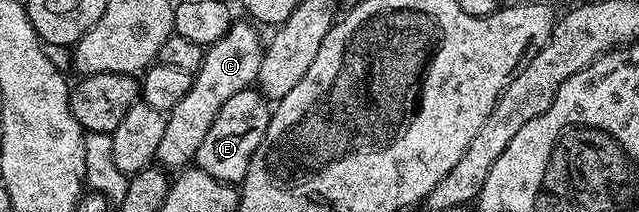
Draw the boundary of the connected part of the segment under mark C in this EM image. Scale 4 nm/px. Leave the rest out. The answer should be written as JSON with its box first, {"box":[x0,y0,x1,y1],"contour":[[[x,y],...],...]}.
{"box":[156,21,263,172],"contour":[[[234,21],[226,34],[205,50],[205,59],[193,75],[187,96],[183,96],[183,100],[179,100],[179,104],[168,111],[156,157],[156,161],[166,171],[180,172],[186,169],[196,159],[199,144],[203,144],[203,136],[207,136],[211,124],[215,124],[219,108],[223,108],[223,104],[227,104],[235,92],[243,92],[256,83],[263,53],[263,38],[257,35],[258,27],[252,21],[244,21]]]}

